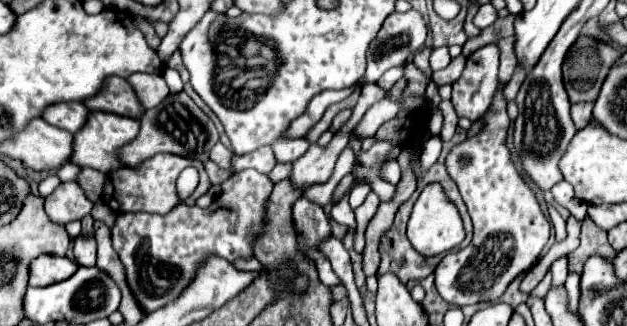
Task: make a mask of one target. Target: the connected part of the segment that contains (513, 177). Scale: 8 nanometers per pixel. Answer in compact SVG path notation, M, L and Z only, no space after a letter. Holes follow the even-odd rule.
M514 36L500 38L496 46L500 48L498 90L492 98L492 106L484 116L484 128L456 144L444 162L450 178L456 182L462 194L474 224L474 240L460 252L446 254L434 270L436 290L448 304L454 306L496 302L510 286L510 282L514 282L520 274L528 272L538 262L540 250L548 244L550 238L550 222L540 210L536 194L516 170L506 146L510 118L502 90L518 64L514 54ZM462 154L470 158L468 164L462 164Z

